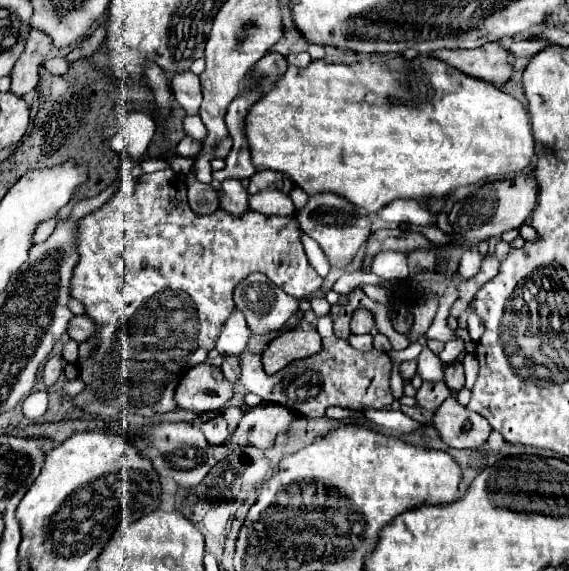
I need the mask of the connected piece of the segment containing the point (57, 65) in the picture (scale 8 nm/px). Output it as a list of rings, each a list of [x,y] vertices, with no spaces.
[[[52,58],[52,60],[46,60],[44,62],[44,68],[46,72],[50,74],[56,74],[56,76],[62,76],[64,72],[68,72],[68,60],[66,58]]]

